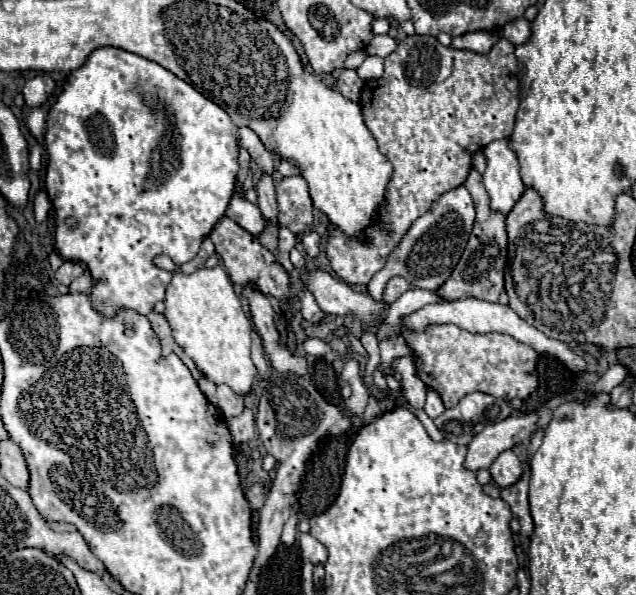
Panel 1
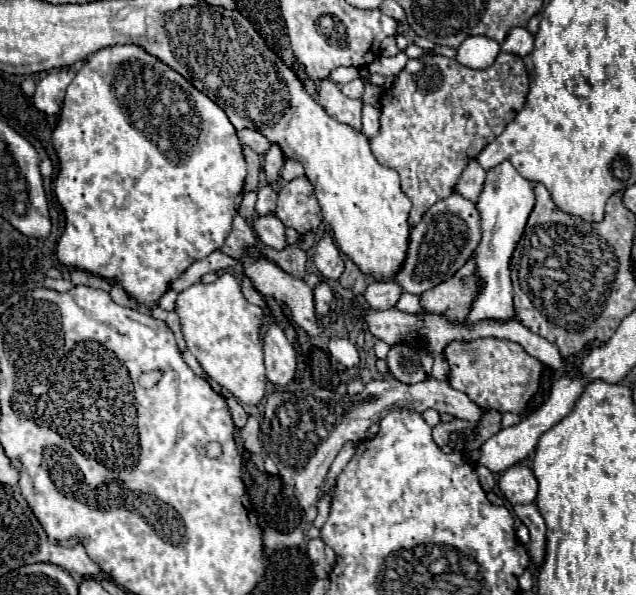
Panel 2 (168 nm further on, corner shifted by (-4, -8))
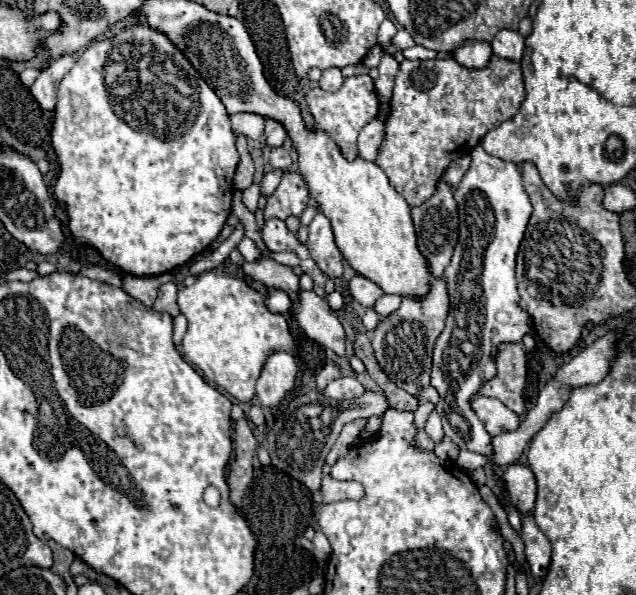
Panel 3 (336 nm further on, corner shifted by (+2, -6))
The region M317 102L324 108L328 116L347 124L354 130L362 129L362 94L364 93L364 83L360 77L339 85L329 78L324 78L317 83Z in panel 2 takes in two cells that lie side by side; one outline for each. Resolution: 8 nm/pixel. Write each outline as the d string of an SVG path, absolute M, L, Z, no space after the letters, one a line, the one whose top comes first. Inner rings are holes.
M360 77L347 82L347 84L339 85L339 88L342 94L346 95L348 98L361 99L364 93L364 83Z
M324 78L317 83L318 97L317 102L324 108L328 116L347 124L354 130L362 129L362 99L348 98L342 94L339 84Z

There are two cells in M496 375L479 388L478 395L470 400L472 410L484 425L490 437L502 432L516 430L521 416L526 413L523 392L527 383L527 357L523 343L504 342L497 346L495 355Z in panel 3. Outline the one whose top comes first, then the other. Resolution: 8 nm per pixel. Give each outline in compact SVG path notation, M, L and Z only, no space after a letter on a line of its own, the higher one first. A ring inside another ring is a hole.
M504 342L497 346L496 375L479 388L478 395L497 398L518 417L526 413L523 392L527 383L527 357L523 343Z
M477 395L471 398L470 404L490 437L497 436L502 432L516 430L520 425L521 418L497 398Z

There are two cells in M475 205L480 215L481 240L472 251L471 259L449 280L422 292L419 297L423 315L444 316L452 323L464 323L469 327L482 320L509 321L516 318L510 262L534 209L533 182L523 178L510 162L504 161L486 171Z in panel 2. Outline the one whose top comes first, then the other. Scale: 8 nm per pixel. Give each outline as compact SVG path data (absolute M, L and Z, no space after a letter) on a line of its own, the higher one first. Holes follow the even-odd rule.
M504 161L486 171L484 185L475 205L480 215L481 240L471 257L475 258L480 290L464 320L469 327L482 320L509 321L516 318L510 262L534 209L533 182L523 178L510 162Z
M471 257L449 280L422 292L419 297L423 315L436 314L448 321L464 323L480 290L475 258Z

